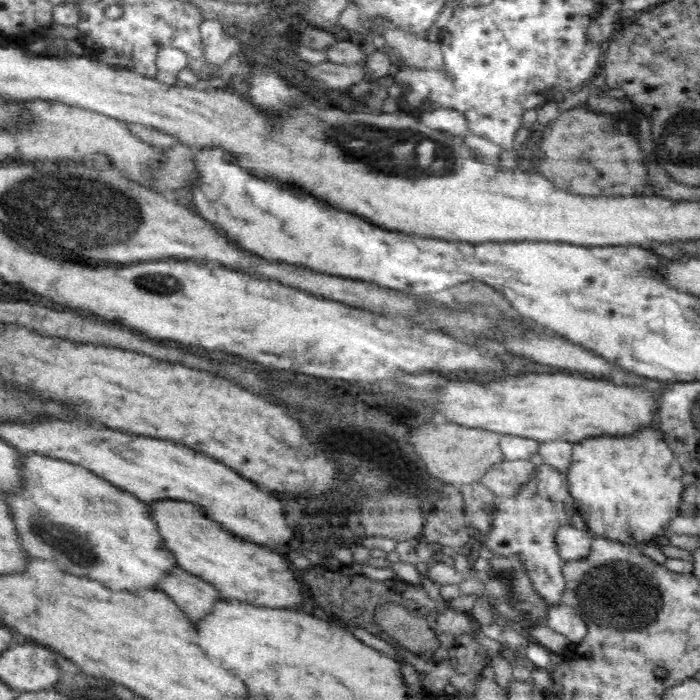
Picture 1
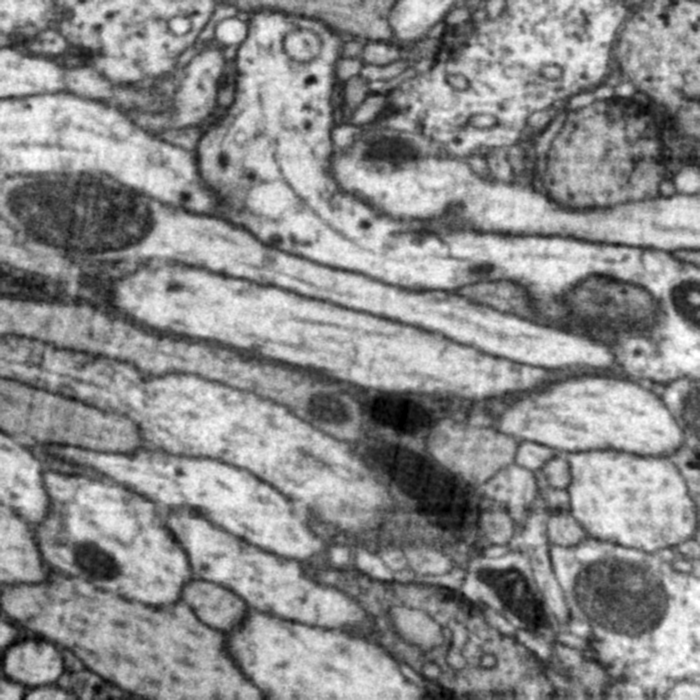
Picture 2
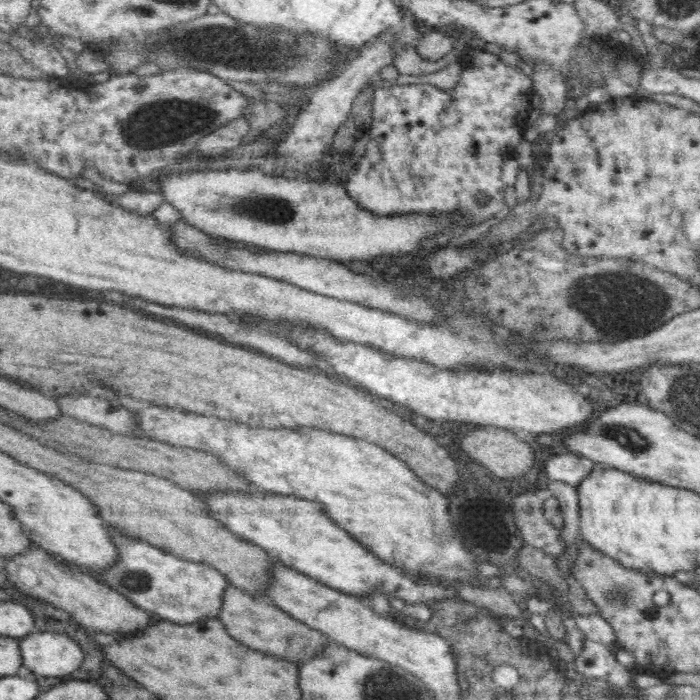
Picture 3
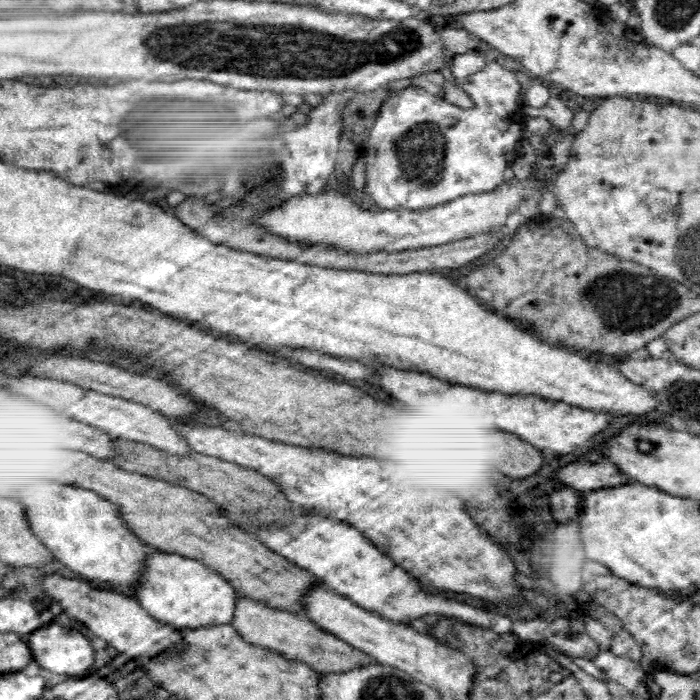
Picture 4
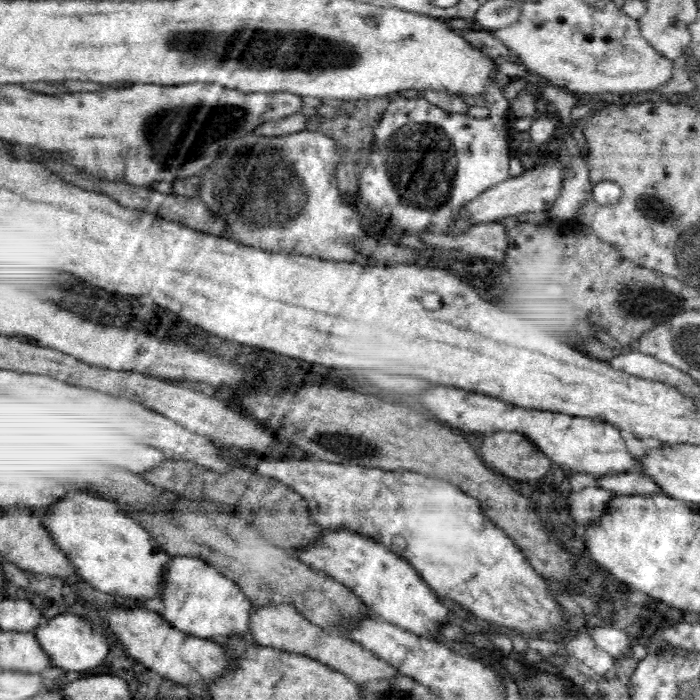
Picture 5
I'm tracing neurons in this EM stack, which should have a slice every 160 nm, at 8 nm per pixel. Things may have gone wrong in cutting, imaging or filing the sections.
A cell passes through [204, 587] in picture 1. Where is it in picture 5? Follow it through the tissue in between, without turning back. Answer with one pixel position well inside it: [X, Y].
[284, 627]

